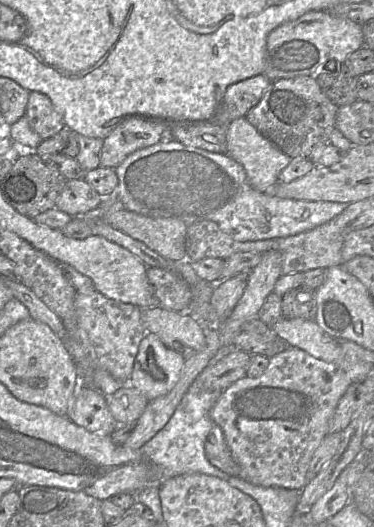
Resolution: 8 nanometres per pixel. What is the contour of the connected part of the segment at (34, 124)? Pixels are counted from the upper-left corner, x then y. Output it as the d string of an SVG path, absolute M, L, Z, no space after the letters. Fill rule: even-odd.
M29 91L24 116L28 120L30 128L42 140L52 137L65 127L63 117L54 108L50 99L36 91Z

